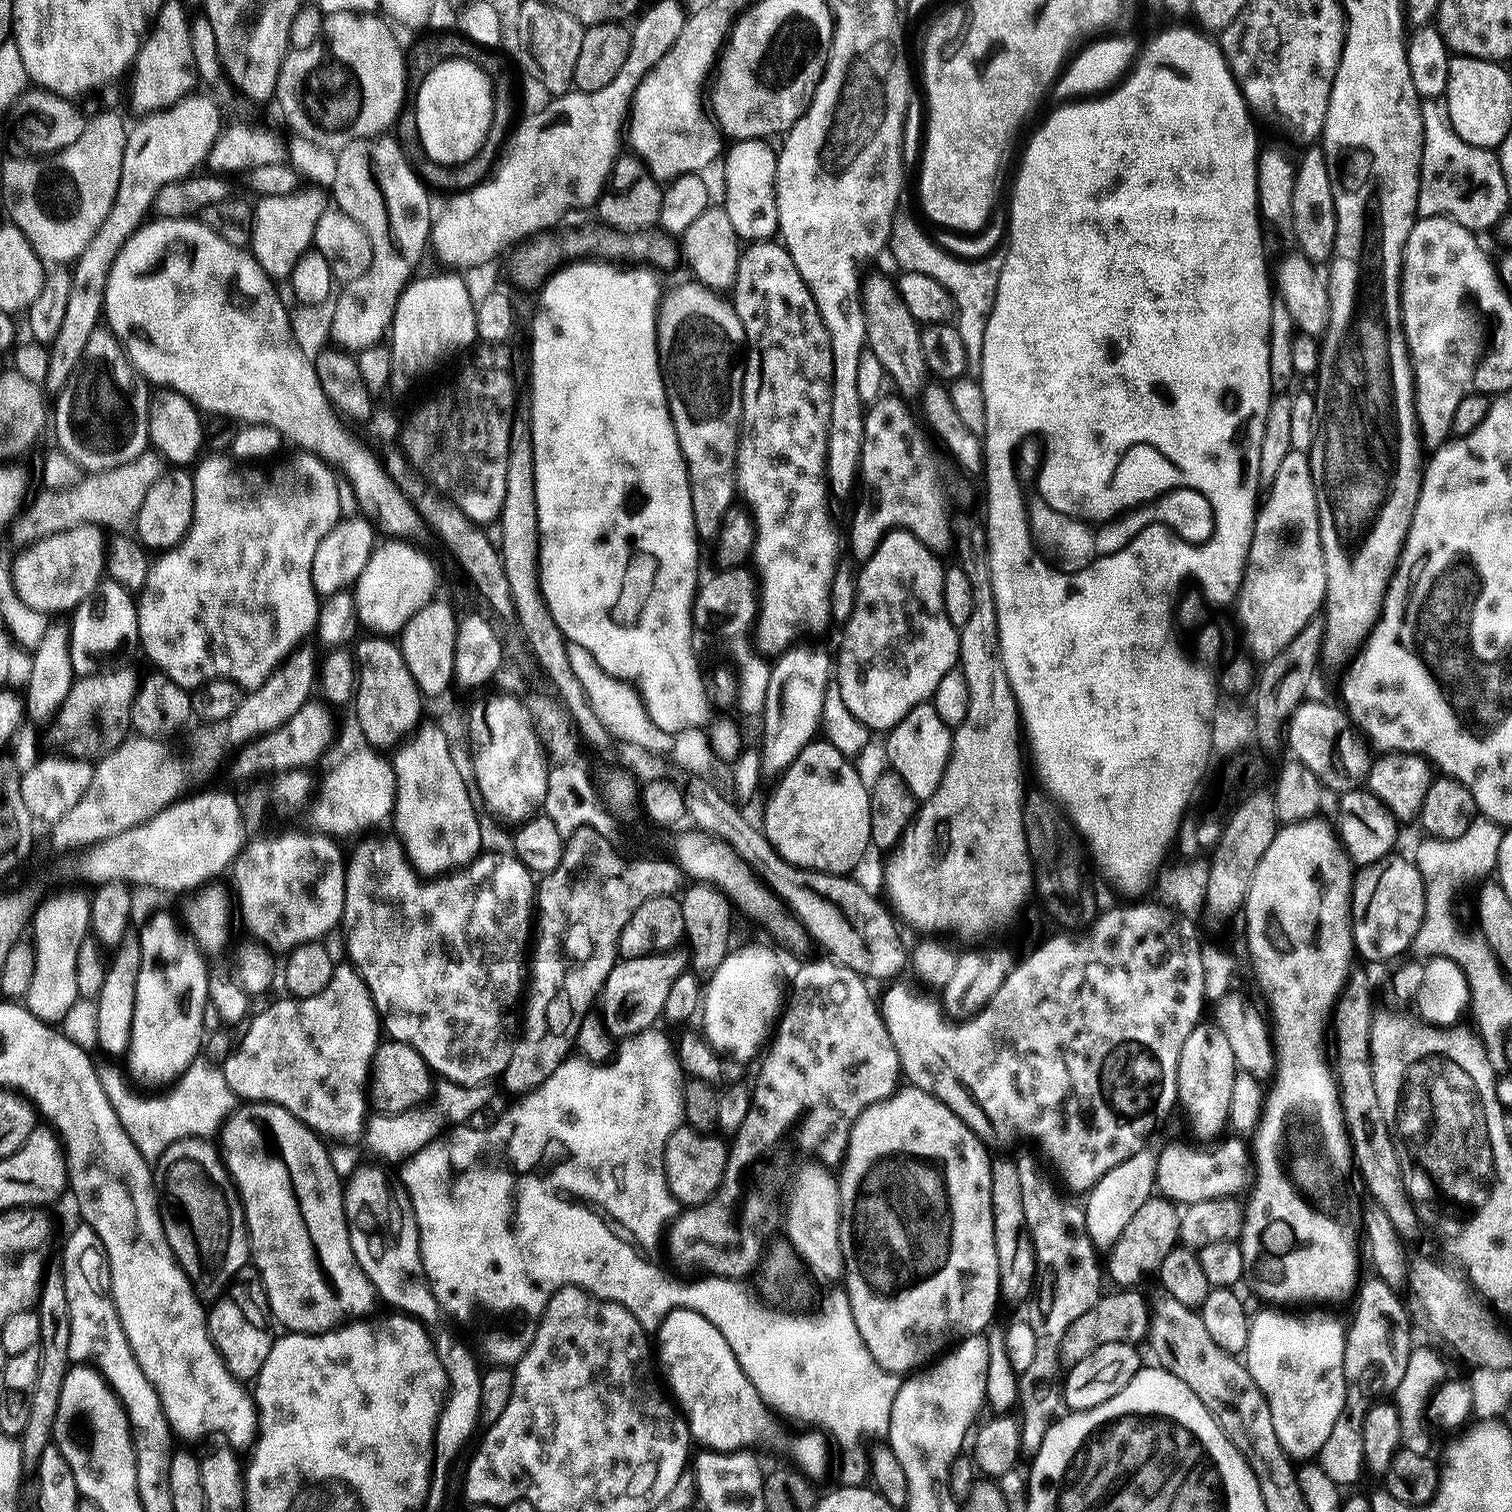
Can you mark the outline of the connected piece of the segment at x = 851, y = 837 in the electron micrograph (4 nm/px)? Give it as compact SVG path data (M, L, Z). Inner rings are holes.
M813 742L807 744L802 750L802 754L798 754L798 758L794 758L794 762L783 772L779 773L776 785L772 788L772 793L768 796L768 801L764 804L764 824L762 823L762 831L764 837L774 846L774 850L778 850L778 854L786 862L790 862L796 868L808 868L812 872L829 872L835 876L843 876L845 874L855 873L855 868L859 866L860 859L867 854L868 848L872 844L872 835L870 834L870 788L862 777L856 773L856 768L849 757L834 747L833 744L827 742Z

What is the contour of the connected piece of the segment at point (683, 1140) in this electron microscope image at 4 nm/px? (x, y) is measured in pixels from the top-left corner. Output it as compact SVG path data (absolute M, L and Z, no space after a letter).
M681 1126L670 1134L664 1151L664 1173L672 1196L681 1205L695 1206L704 1204L715 1196L720 1184L725 1180L728 1169L729 1145L711 1131Z

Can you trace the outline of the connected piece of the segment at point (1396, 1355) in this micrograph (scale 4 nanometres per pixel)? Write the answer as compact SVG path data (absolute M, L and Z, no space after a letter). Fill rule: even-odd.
M1371 1278L1359 1285L1356 1300L1356 1317L1347 1329L1346 1354L1344 1355L1344 1373L1348 1397L1342 1406L1342 1414L1334 1421L1334 1430L1330 1430L1318 1462L1330 1478L1341 1486L1352 1484L1365 1471L1364 1451L1362 1450L1362 1430L1370 1402L1375 1401L1383 1392L1391 1393L1398 1386L1399 1371L1406 1366L1410 1343L1408 1344L1408 1316L1404 1306L1395 1296L1393 1285L1379 1278Z

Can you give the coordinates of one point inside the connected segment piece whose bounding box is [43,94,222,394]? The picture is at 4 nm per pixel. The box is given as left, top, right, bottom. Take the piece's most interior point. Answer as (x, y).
(165, 146)

